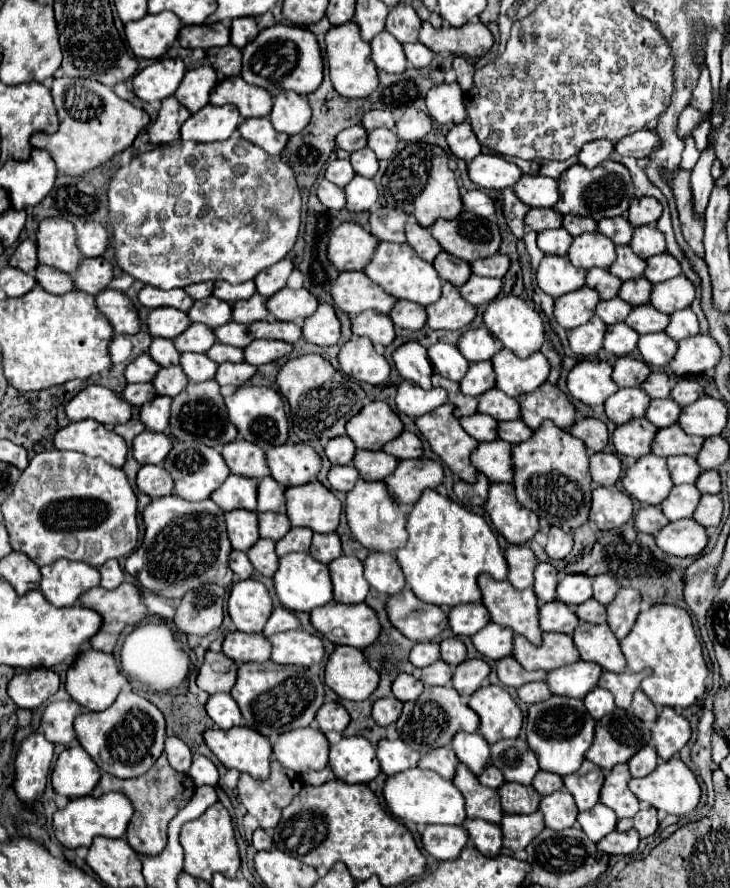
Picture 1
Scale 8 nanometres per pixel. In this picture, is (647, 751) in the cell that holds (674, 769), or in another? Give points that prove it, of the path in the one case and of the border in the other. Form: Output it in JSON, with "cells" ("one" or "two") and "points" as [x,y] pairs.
{"cells":"two","points":[[631,777],[645,777],[647,774],[651,774],[651,772],[653,772],[653,770],[655,770],[655,768],[657,768],[657,766],[661,762]]}

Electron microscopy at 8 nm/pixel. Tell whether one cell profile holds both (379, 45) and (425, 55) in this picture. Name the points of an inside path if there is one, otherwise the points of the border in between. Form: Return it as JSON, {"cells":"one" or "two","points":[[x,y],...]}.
{"cells":"two","points":[[403,45],[403,50],[405,56],[407,57],[409,66]]}

